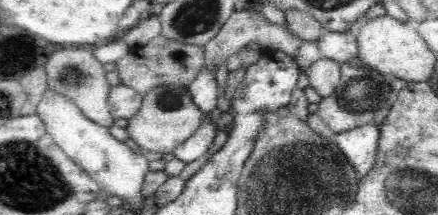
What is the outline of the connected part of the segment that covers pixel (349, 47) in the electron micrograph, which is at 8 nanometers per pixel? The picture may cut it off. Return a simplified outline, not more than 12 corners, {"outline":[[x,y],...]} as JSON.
{"outline":[[348,30],[324,31],[320,57],[347,64],[357,56],[357,36]]}

